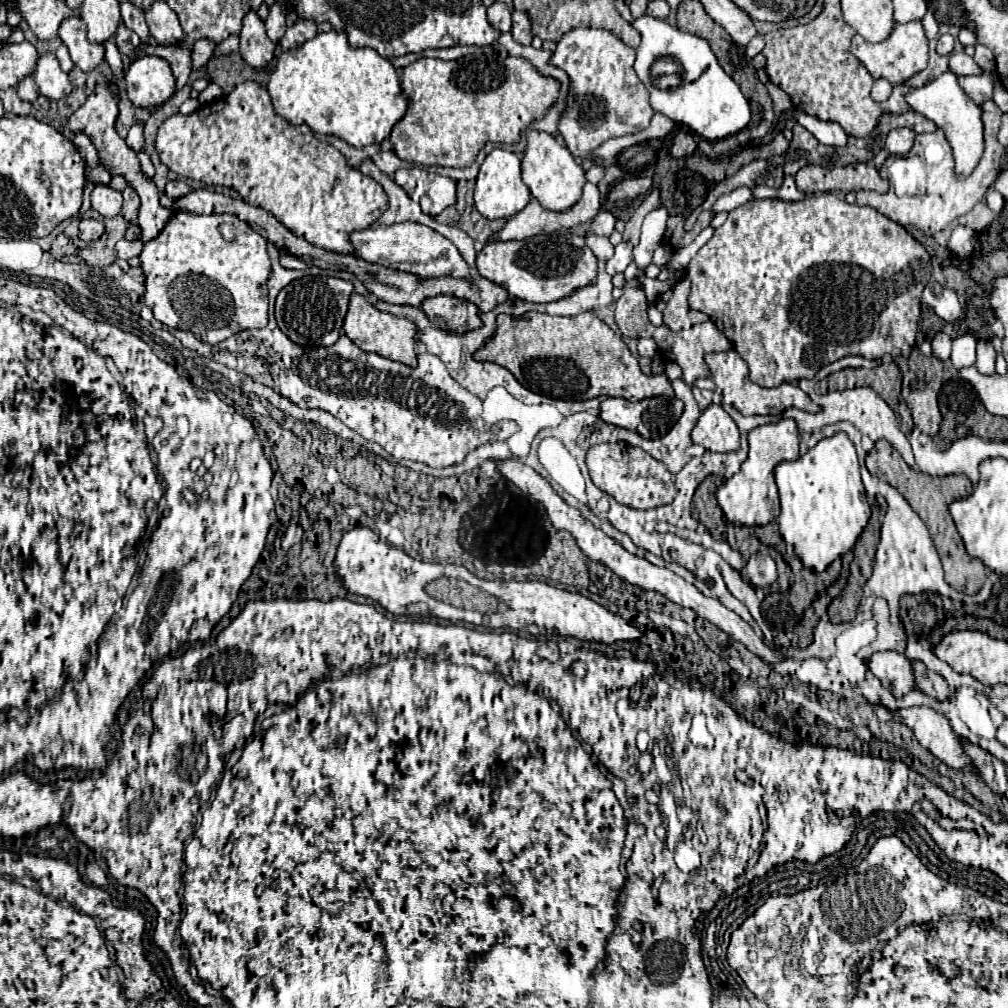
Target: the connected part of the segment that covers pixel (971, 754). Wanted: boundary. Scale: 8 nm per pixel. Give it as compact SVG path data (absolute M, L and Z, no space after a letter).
M960 740L960 742L964 744L964 752L966 752L966 756L972 760L972 766L974 766L976 774L984 780L984 784L986 784L986 786L994 788L992 756L990 756L986 750L982 750L980 746L974 746L974 744L972 744L972 742L968 742L968 740Z

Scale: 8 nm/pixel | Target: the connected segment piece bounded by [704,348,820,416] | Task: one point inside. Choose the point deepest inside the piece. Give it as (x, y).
(729, 372)

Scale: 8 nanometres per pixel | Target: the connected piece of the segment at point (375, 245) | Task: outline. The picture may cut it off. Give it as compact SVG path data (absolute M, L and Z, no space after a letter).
M404 222L404 224L392 224L392 226L370 226L360 232L350 234L350 242L354 248L354 254L362 260L376 262L386 268L404 270L418 274L422 278L436 278L436 276L454 276L454 278L470 278L470 268L456 250L456 246L438 234L436 230L416 224L416 222Z

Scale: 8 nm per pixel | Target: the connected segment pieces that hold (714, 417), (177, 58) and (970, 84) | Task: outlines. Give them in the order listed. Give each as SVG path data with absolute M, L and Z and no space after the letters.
M710 404L692 428L692 440L710 452L732 452L740 446L740 434L734 420L720 404Z
M142 44L134 56L130 56L130 60L136 60L144 54L152 54L152 56L160 56L164 60L168 60L172 74L176 78L176 88L180 90L186 82L188 76L192 72L192 50L186 44L172 44L172 46L162 46L162 44Z
M984 72L980 76L960 76L958 78L960 86L964 88L964 92L976 104L982 104L984 100L990 100L992 98L992 88L994 88L994 82L996 80L998 80L998 74L996 72Z

